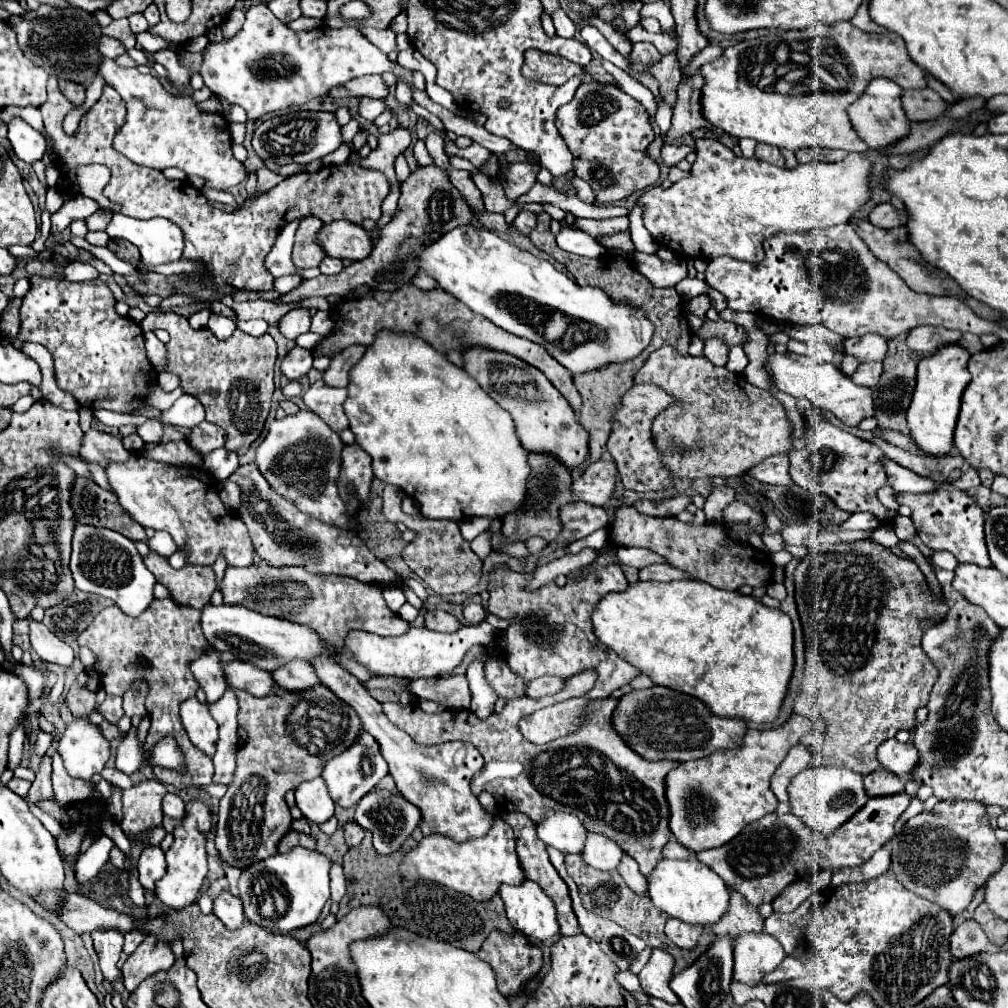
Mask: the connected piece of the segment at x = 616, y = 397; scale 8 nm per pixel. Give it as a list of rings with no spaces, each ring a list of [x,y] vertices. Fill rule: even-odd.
[[[644,353],[636,357],[634,361],[626,361],[622,365],[610,365],[602,369],[600,373],[586,373],[586,375],[576,375],[574,385],[578,393],[582,395],[582,409],[580,409],[580,421],[582,427],[590,433],[590,457],[582,469],[574,469],[574,475],[578,477],[592,461],[598,461],[600,455],[606,451],[606,437],[610,435],[610,415],[614,409],[620,405],[620,397],[634,385],[634,373],[644,365]]]

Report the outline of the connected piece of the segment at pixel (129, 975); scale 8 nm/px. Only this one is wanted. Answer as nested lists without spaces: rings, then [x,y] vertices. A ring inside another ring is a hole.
[[[152,935],[144,939],[144,943],[126,959],[122,965],[122,983],[126,991],[136,991],[136,987],[156,971],[166,971],[176,961],[170,945]]]

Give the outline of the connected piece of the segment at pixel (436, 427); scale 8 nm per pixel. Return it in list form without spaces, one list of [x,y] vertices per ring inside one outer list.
[[[378,333],[362,361],[350,371],[344,411],[356,443],[372,457],[374,477],[410,495],[422,515],[450,521],[468,517],[502,519],[506,513],[516,513],[524,507],[530,465],[528,453],[516,437],[514,421],[464,369],[450,363],[444,353],[420,337]]]

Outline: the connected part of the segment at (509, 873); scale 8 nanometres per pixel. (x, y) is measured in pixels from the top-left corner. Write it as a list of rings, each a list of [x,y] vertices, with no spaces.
[[[496,815],[496,821],[490,833],[480,839],[470,839],[466,843],[454,843],[442,835],[424,837],[416,845],[416,849],[406,853],[400,865],[400,873],[412,881],[428,879],[428,881],[446,885],[458,893],[470,895],[474,901],[490,901],[498,893],[502,883],[522,885],[526,881],[526,875],[516,855],[514,833],[510,825],[506,825],[498,815]]]

